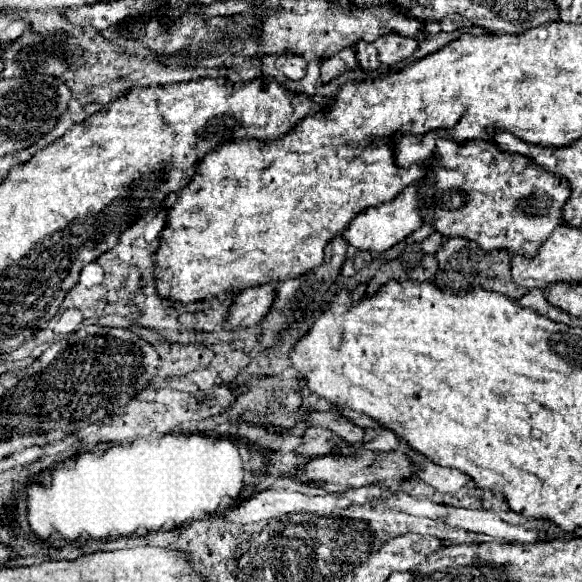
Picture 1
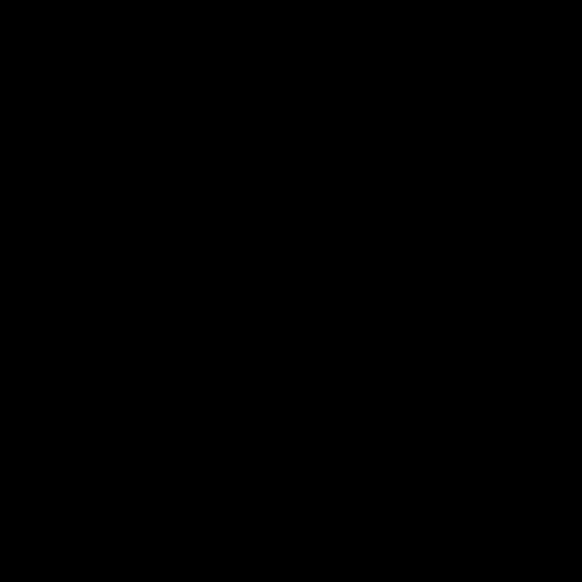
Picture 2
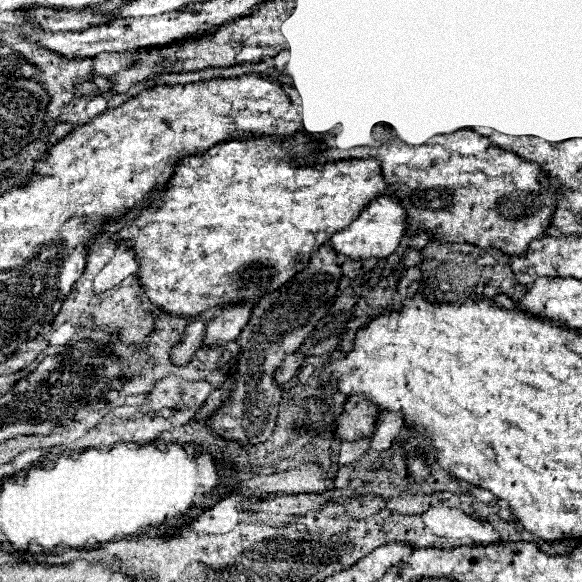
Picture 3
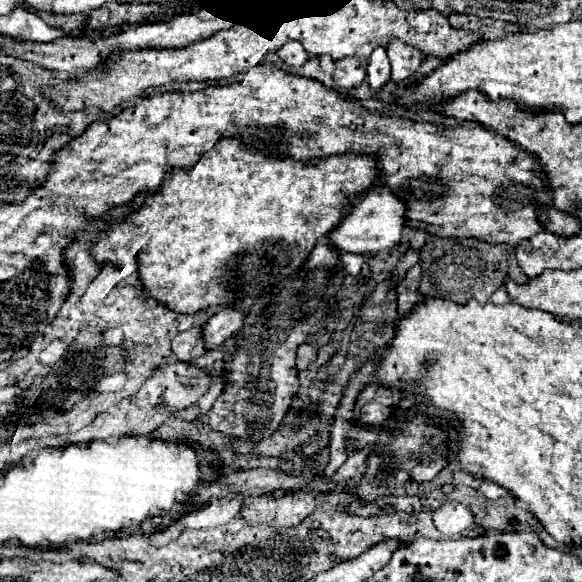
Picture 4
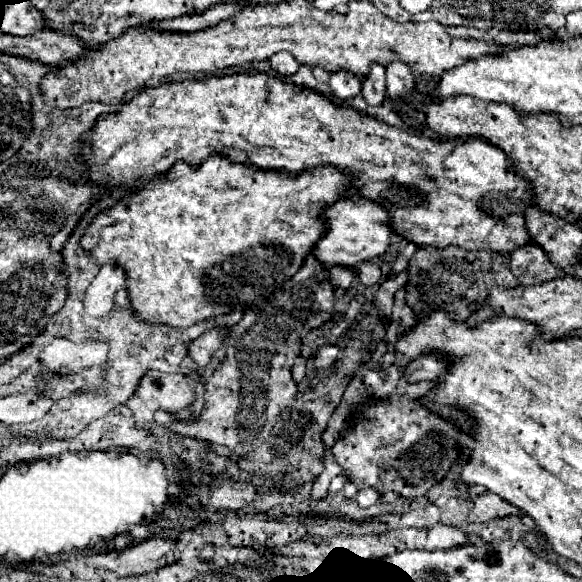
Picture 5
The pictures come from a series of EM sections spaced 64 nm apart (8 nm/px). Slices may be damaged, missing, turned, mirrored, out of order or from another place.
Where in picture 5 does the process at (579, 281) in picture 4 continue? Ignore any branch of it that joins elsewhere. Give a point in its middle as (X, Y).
(559, 306)

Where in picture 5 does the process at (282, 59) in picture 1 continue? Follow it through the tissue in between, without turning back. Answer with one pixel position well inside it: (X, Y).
(284, 62)

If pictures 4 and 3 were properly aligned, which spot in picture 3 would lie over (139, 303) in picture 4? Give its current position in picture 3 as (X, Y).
(133, 312)

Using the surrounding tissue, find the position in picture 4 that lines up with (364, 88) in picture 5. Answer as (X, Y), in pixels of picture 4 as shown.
(370, 79)

